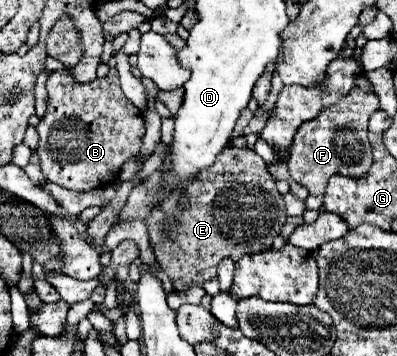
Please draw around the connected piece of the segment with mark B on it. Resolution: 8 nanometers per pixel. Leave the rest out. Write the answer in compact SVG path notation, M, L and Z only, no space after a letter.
M60 16L48 34L46 46L48 56L60 60L64 68L48 76L48 112L36 126L40 134L36 154L40 158L42 172L46 180L76 192L88 192L106 186L110 184L114 172L120 170L120 166L136 156L142 148L146 132L142 112L130 100L126 100L116 68L110 68L104 78L96 78L88 84L78 84L72 80L68 70L78 64L80 46L80 32L76 30L72 16Z

